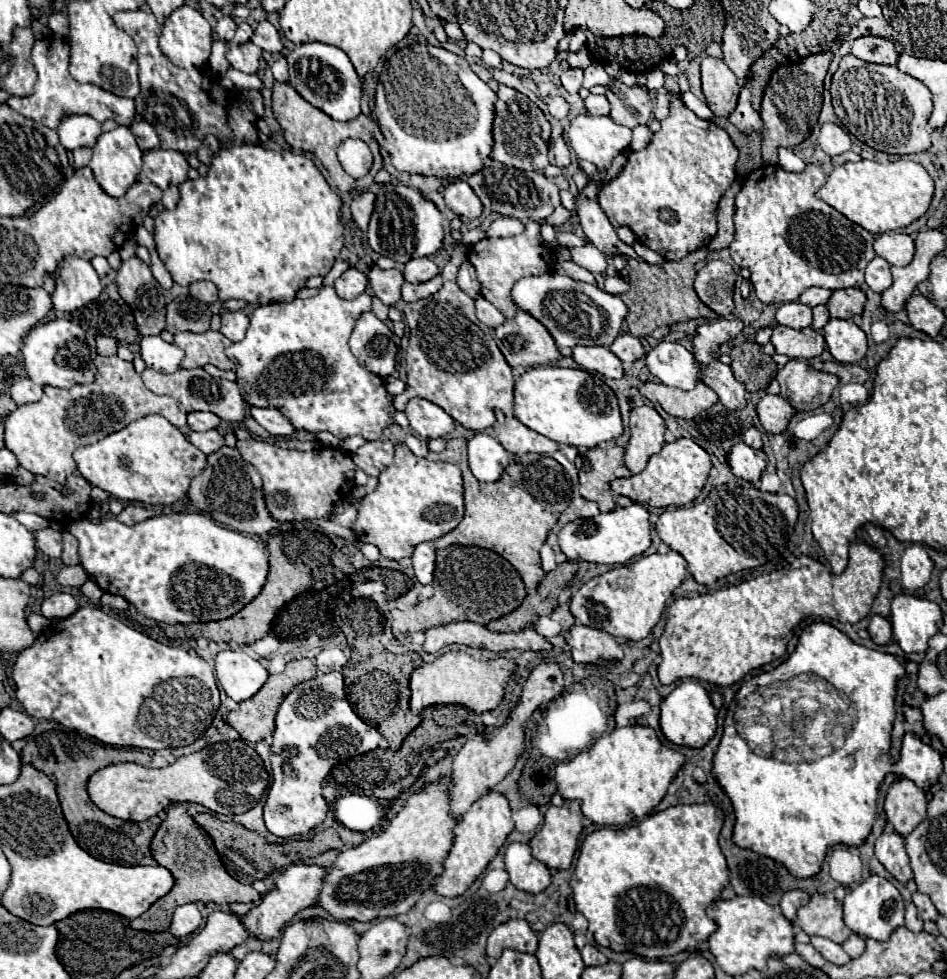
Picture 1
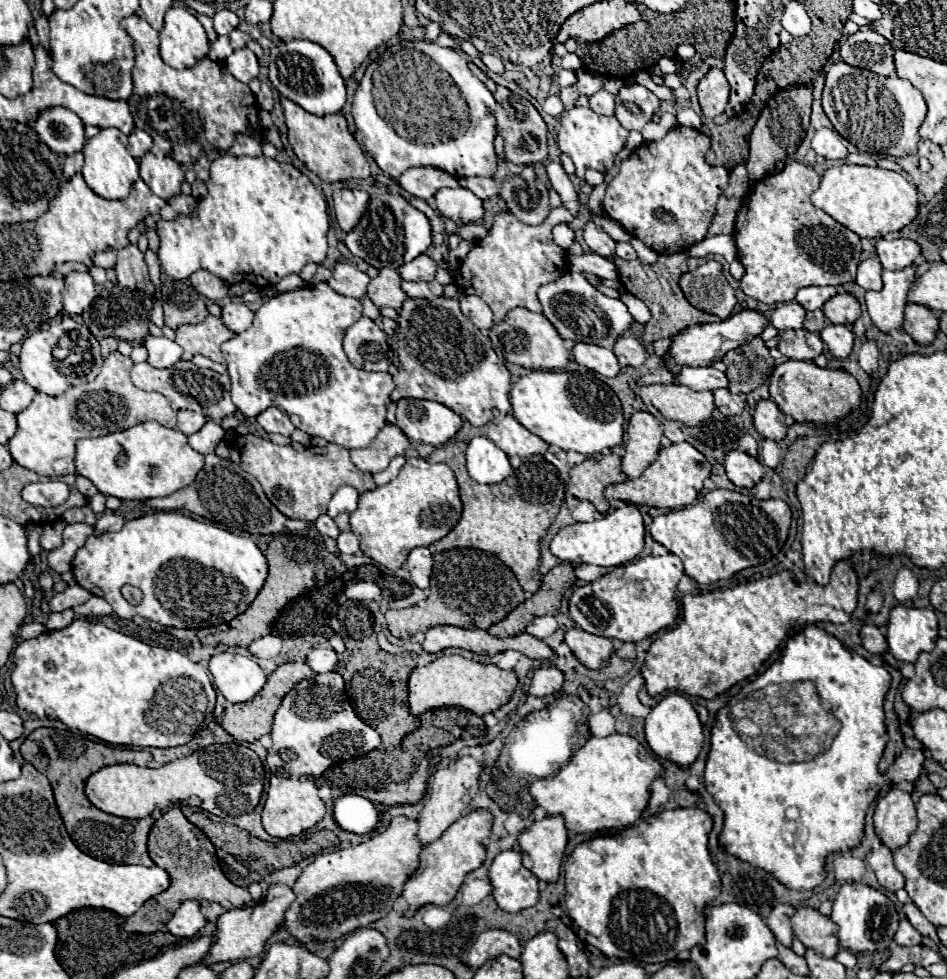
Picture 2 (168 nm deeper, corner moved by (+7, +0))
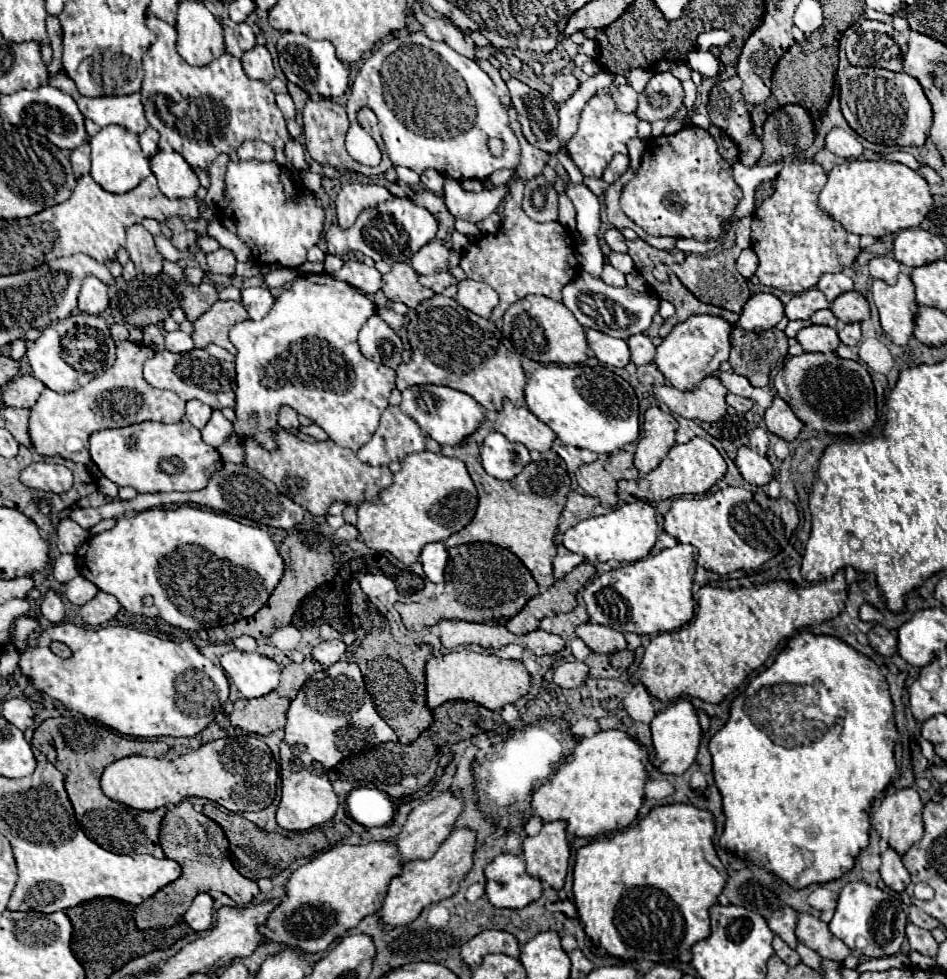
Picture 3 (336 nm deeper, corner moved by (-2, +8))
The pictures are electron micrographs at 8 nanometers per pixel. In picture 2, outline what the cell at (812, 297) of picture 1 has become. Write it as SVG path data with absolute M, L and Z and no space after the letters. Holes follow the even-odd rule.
M808 286L800 288L796 294L796 300L806 308L806 310L818 310L824 306L828 298L832 298L838 290L834 286Z

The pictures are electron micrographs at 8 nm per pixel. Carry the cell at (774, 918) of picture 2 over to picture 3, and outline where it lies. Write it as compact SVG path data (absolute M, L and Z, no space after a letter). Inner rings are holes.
M779 908L771 914L767 920L769 928L773 934L777 934L783 942L787 942L791 948L797 946L797 936L795 936L795 924L797 924L797 912L791 908Z

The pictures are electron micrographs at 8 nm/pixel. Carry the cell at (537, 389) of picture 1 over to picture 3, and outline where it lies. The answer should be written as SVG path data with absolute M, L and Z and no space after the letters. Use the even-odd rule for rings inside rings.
M543 364L537 368L525 386L525 400L529 410L545 422L557 438L565 446L575 446L575 448L585 448L597 454L613 454L619 452L625 444L631 444L639 438L639 404L633 388L629 382L625 382L621 376L613 374L611 370L603 366L559 366L559 364Z

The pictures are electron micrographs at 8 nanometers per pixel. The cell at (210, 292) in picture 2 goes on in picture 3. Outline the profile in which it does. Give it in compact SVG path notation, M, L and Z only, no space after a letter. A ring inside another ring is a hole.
M219 248L211 254L207 254L207 264L209 264L209 270L215 272L215 274L225 274L225 276L231 276L235 272L235 254L227 248Z

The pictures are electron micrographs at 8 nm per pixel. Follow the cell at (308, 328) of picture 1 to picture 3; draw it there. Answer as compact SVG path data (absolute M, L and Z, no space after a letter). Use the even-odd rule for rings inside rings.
M329 274L297 278L273 304L271 312L255 322L243 320L229 332L229 340L237 348L235 372L235 434L243 440L255 440L265 450L277 448L277 414L281 406L291 406L295 412L323 422L327 436L349 450L359 450L379 426L381 412L389 406L389 394L395 388L395 370L367 360L359 352L357 334L367 318L375 312L375 304L359 292L353 292L347 282L333 280Z

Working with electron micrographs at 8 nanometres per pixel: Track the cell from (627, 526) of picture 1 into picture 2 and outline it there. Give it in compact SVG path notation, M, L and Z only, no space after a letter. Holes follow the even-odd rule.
M626 504L614 512L604 514L600 520L576 522L562 528L550 542L550 552L572 564L596 564L596 566L620 566L634 560L644 548L644 524L638 506Z

